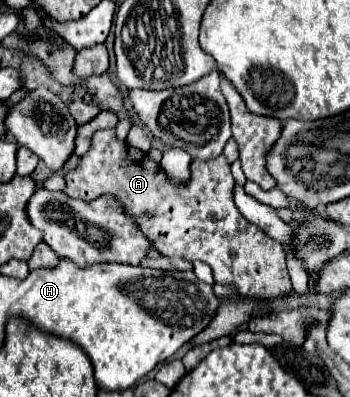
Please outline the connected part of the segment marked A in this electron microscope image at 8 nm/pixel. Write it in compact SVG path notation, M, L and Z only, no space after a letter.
M100 130L92 138L92 148L82 156L80 164L66 174L66 194L72 198L82 200L94 200L102 194L114 194L130 212L144 234L154 242L154 248L168 256L168 258L184 258L184 260L202 260L212 268L214 280L224 286L234 286L238 290L240 298L254 298L254 300L274 300L284 298L292 286L290 286L290 274L286 268L286 254L284 248L270 236L266 236L258 226L250 224L234 206L232 200L232 188L234 178L230 174L230 164L224 156L218 160L202 162L194 160L190 164L192 178L184 186L174 186L166 174L156 166L146 152L130 146L128 142L120 142L114 134L114 130Z

